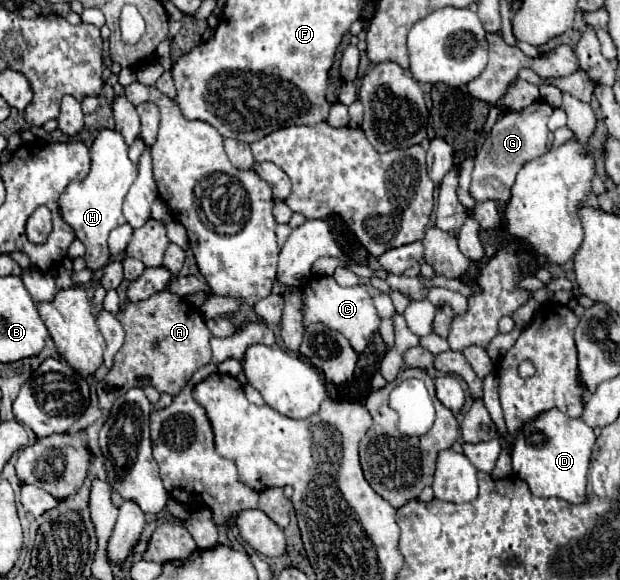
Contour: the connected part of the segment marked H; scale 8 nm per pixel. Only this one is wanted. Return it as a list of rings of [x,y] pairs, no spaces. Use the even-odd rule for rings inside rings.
[[[108,128],[100,130],[94,144],[90,146],[90,158],[92,158],[90,174],[82,182],[68,184],[58,204],[64,222],[76,232],[78,240],[86,246],[86,256],[84,256],[86,266],[92,270],[100,270],[110,262],[110,252],[106,244],[108,234],[116,226],[122,226],[126,222],[122,216],[122,202],[132,182],[138,176],[138,168],[136,164],[130,162],[128,144],[124,142],[118,130],[108,130]]]

